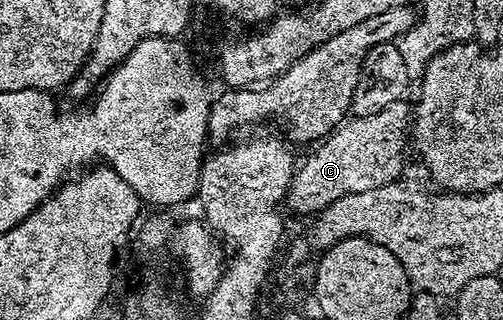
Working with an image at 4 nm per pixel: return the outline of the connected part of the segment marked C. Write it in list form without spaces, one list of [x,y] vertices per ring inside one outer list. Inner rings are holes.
[[[407,99],[399,100],[398,102],[390,102],[390,106],[386,106],[386,110],[378,110],[378,114],[370,114],[369,116],[352,116],[345,119],[344,123],[323,140],[319,141],[311,149],[312,153],[305,158],[304,161],[299,161],[298,167],[292,173],[292,181],[288,187],[286,204],[293,208],[296,212],[301,212],[302,215],[311,217],[313,214],[319,214],[323,208],[330,206],[338,198],[346,198],[346,194],[362,194],[362,190],[378,190],[378,186],[386,186],[390,182],[401,179],[405,175],[404,172],[404,147],[409,147],[410,144],[410,104]]]

